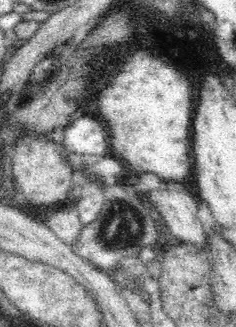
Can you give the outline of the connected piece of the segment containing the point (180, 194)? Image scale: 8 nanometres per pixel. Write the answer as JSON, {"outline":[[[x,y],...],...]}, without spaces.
{"outline":[[[170,189],[152,190],[143,195],[161,215],[172,237],[209,249],[207,233],[198,218],[199,197],[192,196],[188,191]]]}

